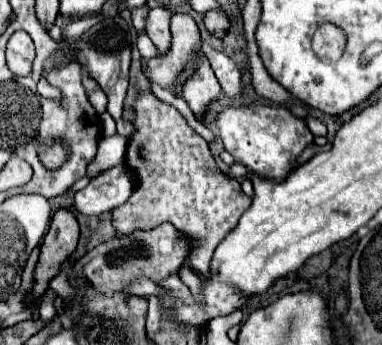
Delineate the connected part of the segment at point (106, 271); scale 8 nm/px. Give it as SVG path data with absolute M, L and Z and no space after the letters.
M163 223L155 229L143 231L137 229L131 235L115 235L113 239L97 245L95 249L91 249L87 255L83 255L73 271L69 273L59 273L55 279L51 279L51 289L63 297L63 301L69 301L75 295L75 289L69 285L67 275L75 273L77 277L85 277L93 283L93 287L97 287L97 291L121 291L123 287L133 285L137 279L151 279L153 283L161 283L171 275L179 275L181 265L185 263L189 253L189 243L187 239L171 225L171 223Z

